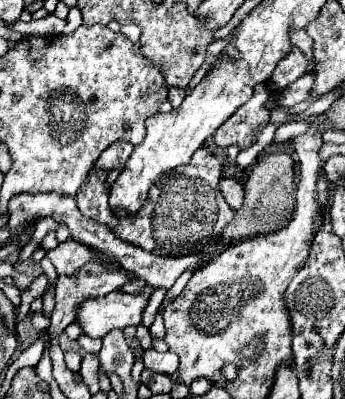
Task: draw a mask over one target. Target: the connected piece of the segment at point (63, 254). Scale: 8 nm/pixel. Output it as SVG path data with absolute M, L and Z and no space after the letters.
M67 239L65 243L59 243L55 249L45 249L45 257L51 259L51 263L55 265L59 275L73 275L77 273L77 269L89 261L101 259L99 253L89 247L89 245L81 245L75 243L73 239Z

